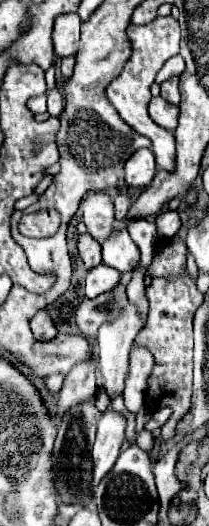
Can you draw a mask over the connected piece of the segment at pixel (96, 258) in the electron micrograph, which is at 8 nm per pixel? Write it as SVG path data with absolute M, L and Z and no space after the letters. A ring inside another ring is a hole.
M88 233L78 237L78 253L86 265L86 269L94 269L96 265L102 263L102 255L100 255L100 243L90 237Z

